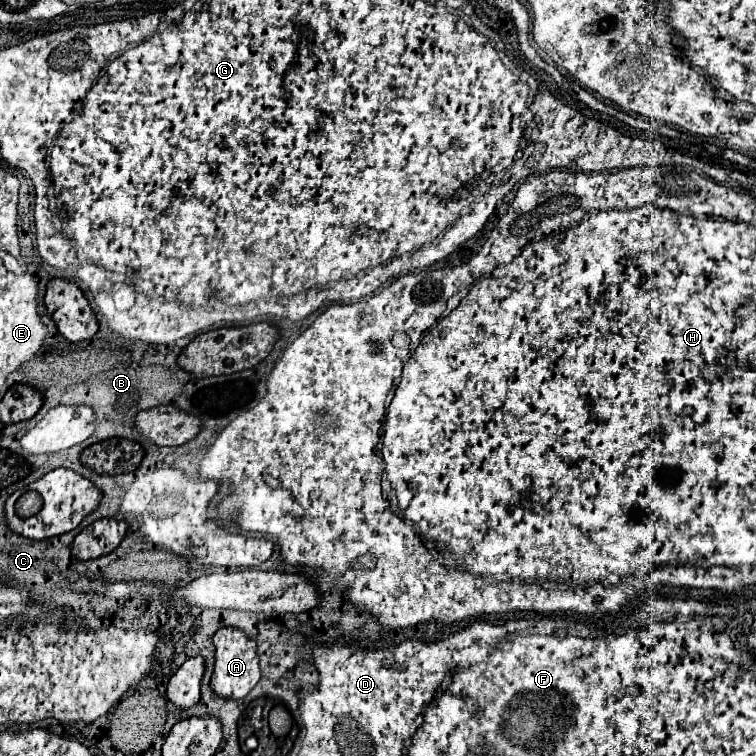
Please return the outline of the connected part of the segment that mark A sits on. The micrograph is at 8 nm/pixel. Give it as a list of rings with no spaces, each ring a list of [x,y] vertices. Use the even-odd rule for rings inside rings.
[[[220,628],[214,634],[214,648],[216,648],[216,662],[214,662],[214,674],[210,680],[210,688],[222,698],[234,698],[234,700],[246,698],[248,692],[260,680],[258,654],[256,654],[254,640],[250,640],[242,630]]]

